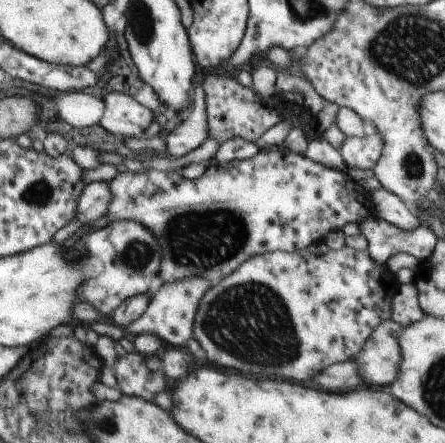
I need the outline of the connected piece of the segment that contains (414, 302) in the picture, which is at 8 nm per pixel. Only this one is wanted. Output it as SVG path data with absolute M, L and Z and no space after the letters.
M401 284L398 294L392 300L392 320L403 327L422 320L424 315L424 311L420 308L415 284Z

